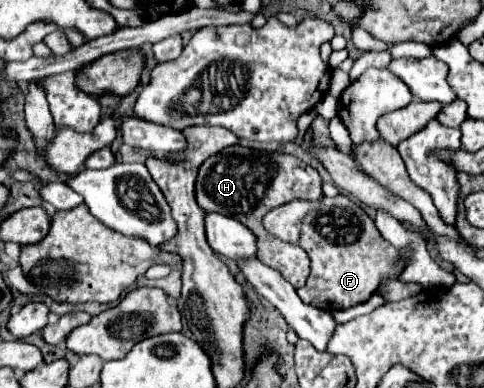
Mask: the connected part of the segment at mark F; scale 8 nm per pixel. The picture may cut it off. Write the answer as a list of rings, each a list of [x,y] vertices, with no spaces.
[[[338,195],[334,199],[322,197],[320,201],[298,201],[298,199],[290,201],[286,205],[280,205],[278,209],[272,209],[270,213],[266,213],[266,217],[262,219],[262,225],[270,235],[274,235],[286,243],[296,243],[308,253],[308,257],[312,261],[310,277],[304,287],[296,289],[296,293],[306,305],[314,305],[318,309],[338,311],[338,309],[348,309],[356,303],[364,303],[376,293],[380,281],[386,275],[402,273],[402,269],[404,269],[404,261],[402,261],[398,249],[394,249],[388,241],[382,241],[382,235],[378,233],[374,221],[348,195]]]

